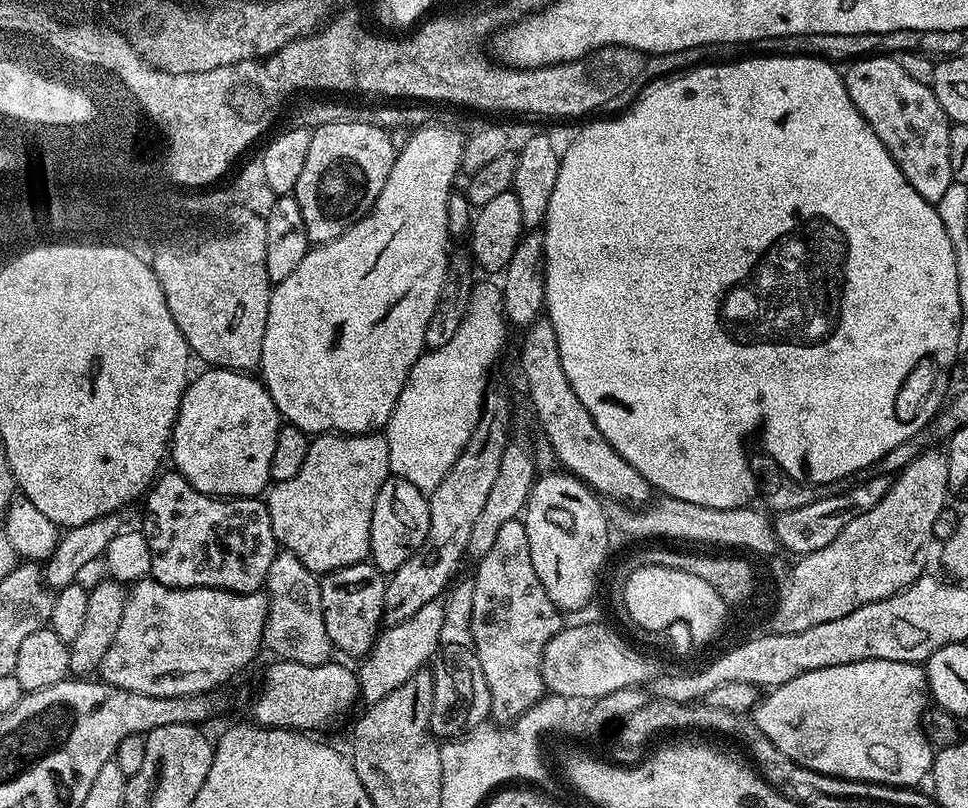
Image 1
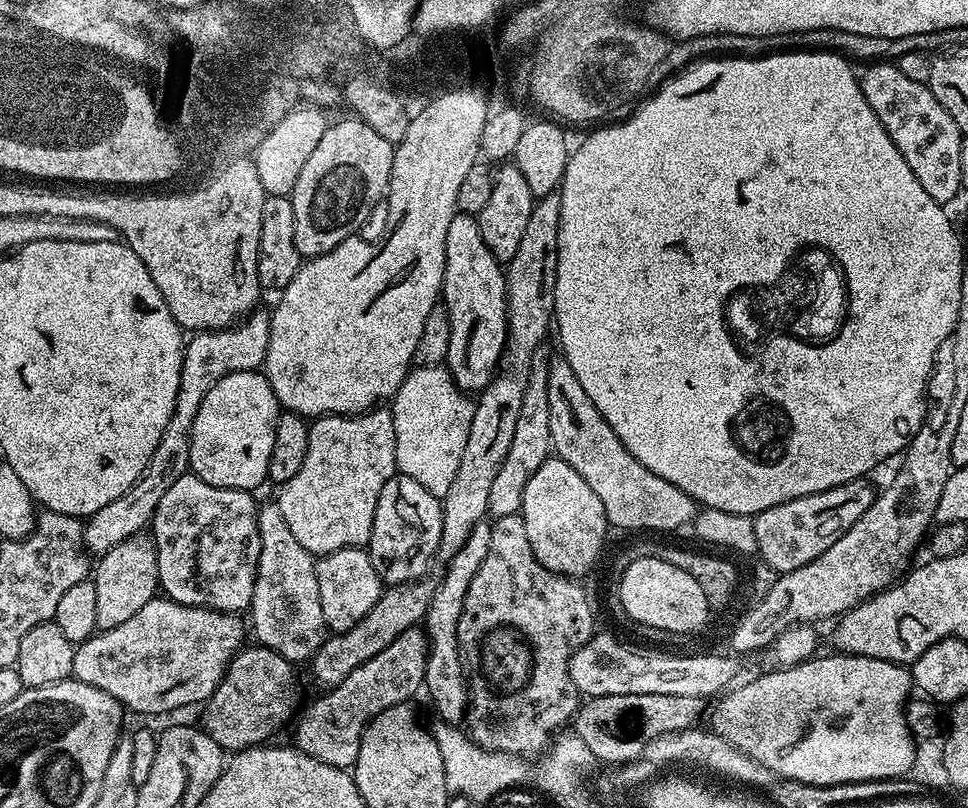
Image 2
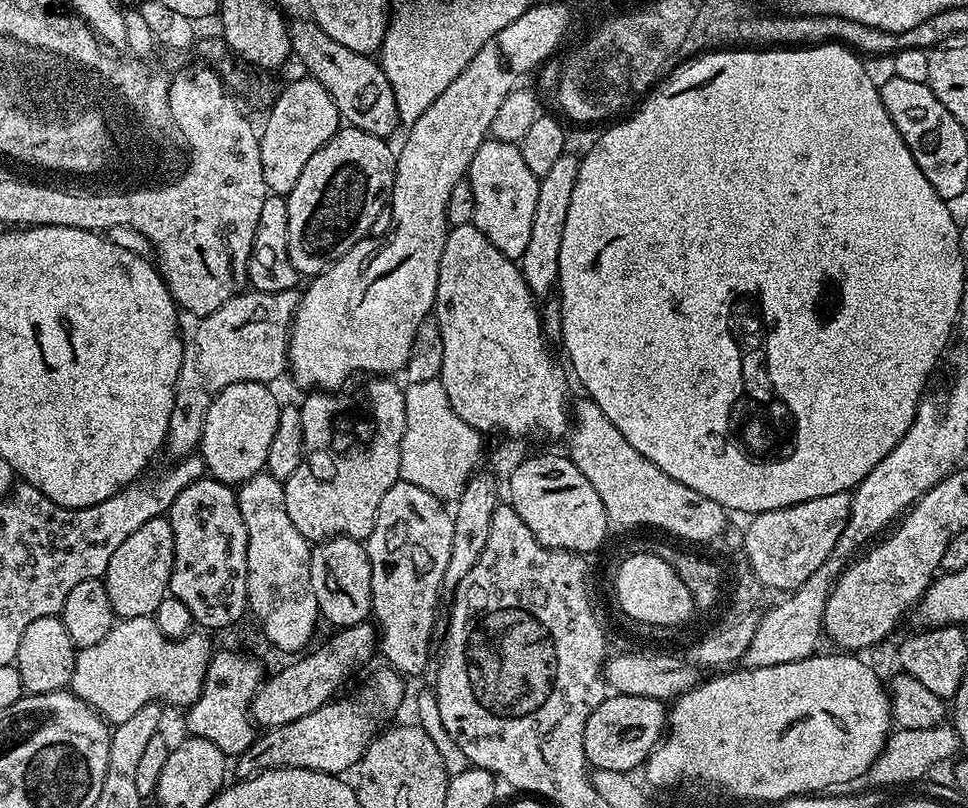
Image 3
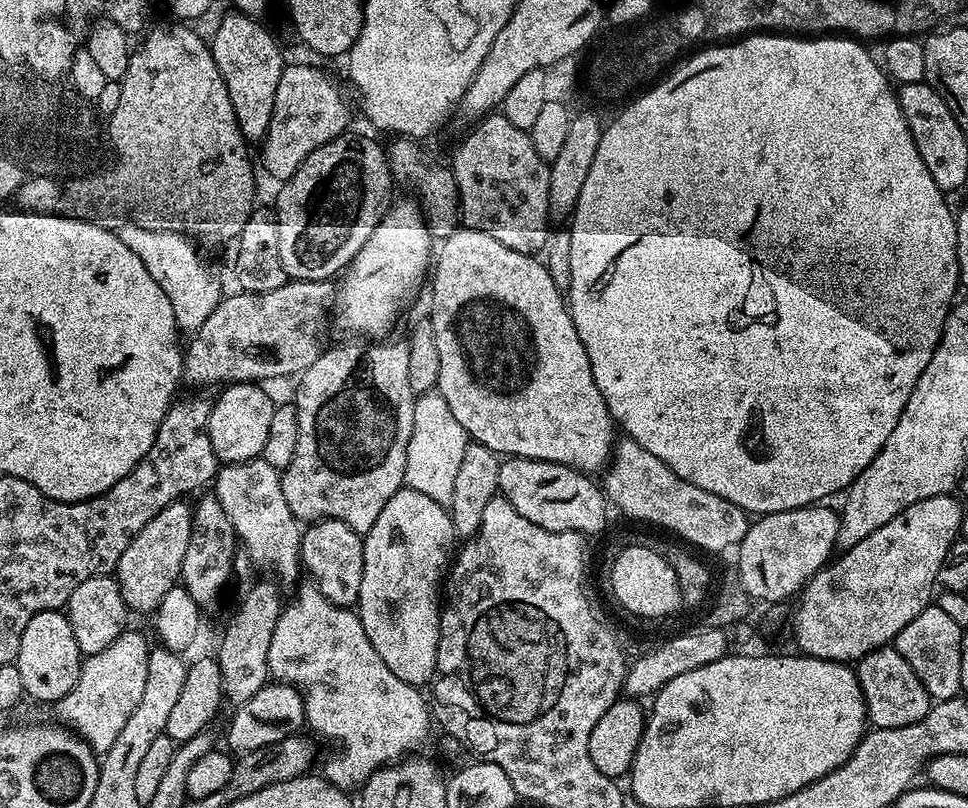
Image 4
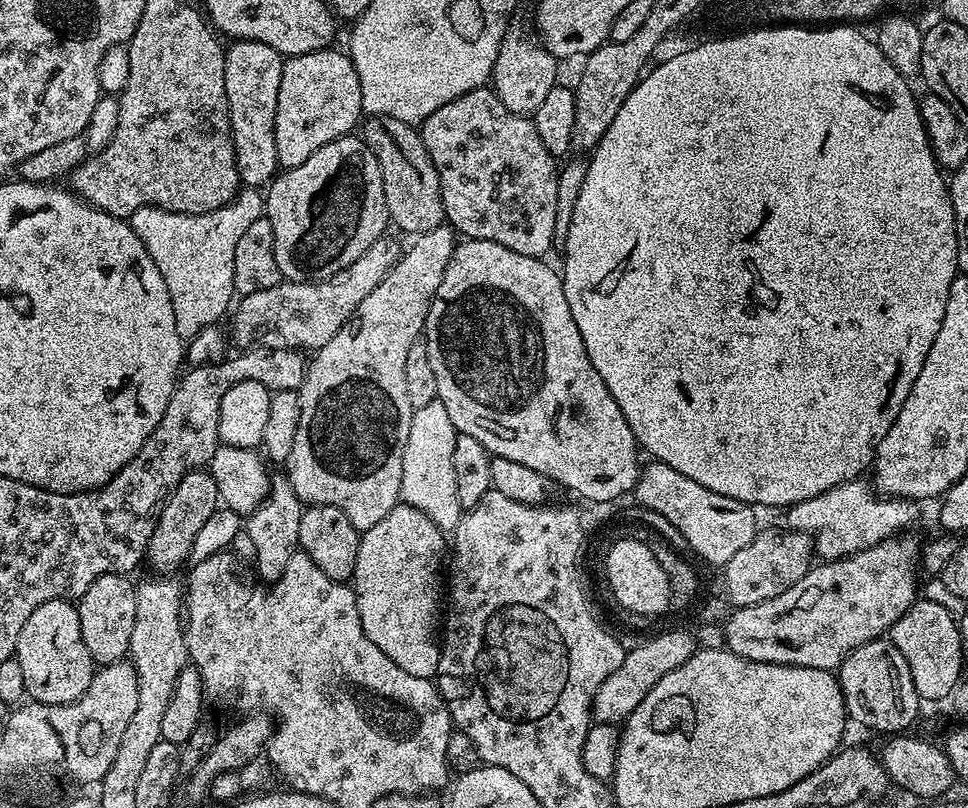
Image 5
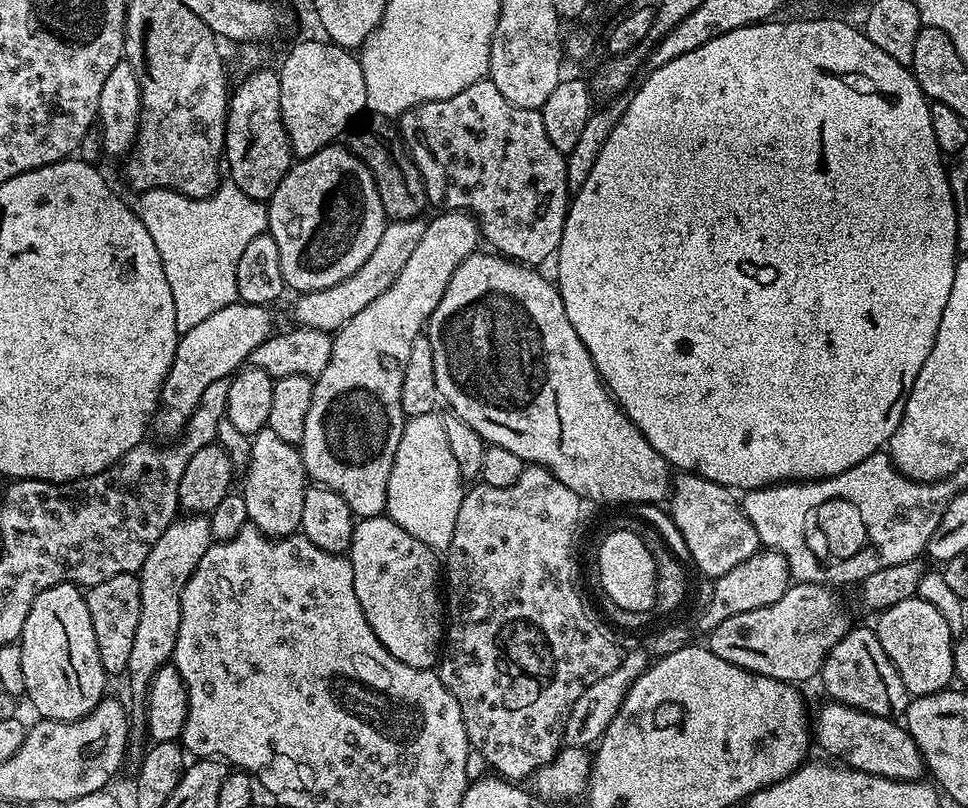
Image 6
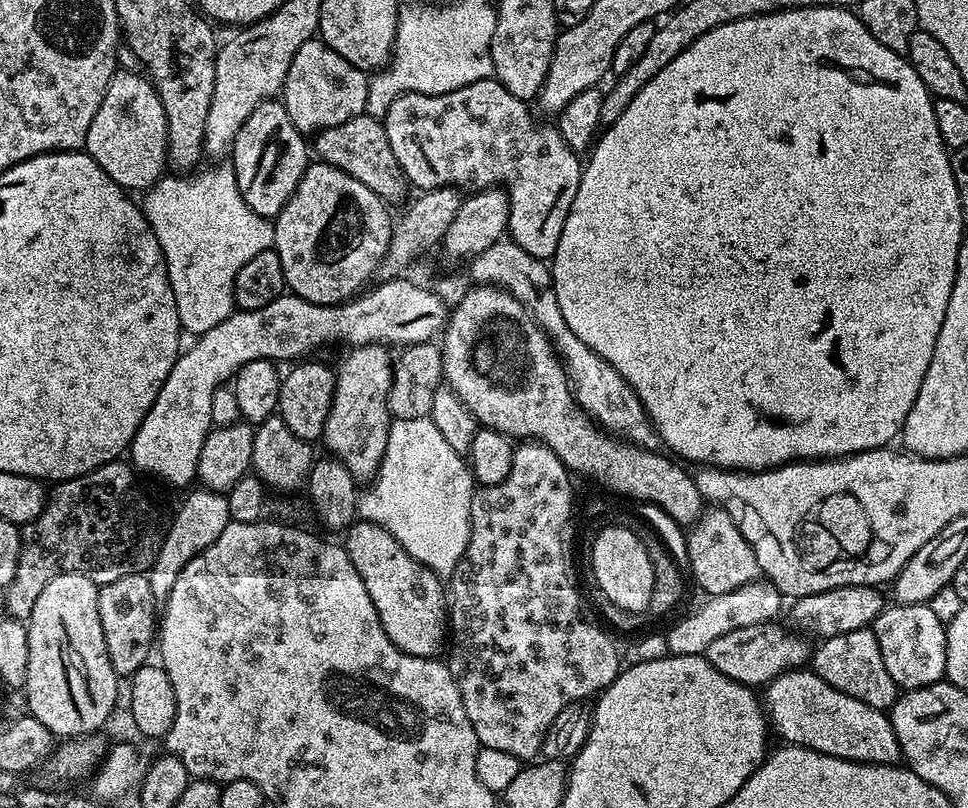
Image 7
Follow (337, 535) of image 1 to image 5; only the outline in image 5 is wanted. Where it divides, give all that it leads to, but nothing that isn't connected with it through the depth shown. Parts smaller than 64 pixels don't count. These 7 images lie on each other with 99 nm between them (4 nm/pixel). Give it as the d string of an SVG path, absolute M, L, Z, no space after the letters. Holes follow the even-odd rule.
M447 223L440 224L434 230L426 230L415 237L416 240L408 249L403 249L402 255L397 259L396 265L374 286L372 293L358 306L358 310L347 320L342 330L326 342L326 346L315 349L314 355L308 360L306 378L300 387L300 401L302 402L302 418L298 418L298 435L294 437L294 450L290 450L290 458L286 462L286 475L294 494L305 505L325 504L326 506L338 506L350 522L361 530L382 522L390 510L394 510L401 503L400 487L402 486L402 454L406 454L406 438L410 438L410 422L412 421L413 408L410 406L410 397L406 395L406 354L410 354L410 346L421 339L424 331L424 323L428 317L428 311L432 305L432 299L436 296L438 286L442 282L442 274L446 274L446 266L454 254L458 243L458 236Z

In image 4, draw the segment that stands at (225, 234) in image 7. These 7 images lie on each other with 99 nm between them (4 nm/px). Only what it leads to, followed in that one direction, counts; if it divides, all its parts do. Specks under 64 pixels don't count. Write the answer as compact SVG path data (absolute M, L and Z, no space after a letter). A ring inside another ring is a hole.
M124 224L118 229L118 234L122 242L126 242L126 247L142 262L142 266L146 266L150 278L162 286L162 294L170 298L177 329L184 334L197 332L202 322L214 314L222 299L220 280L212 273L211 266L200 257L196 249L197 241L183 232L150 230L141 224Z

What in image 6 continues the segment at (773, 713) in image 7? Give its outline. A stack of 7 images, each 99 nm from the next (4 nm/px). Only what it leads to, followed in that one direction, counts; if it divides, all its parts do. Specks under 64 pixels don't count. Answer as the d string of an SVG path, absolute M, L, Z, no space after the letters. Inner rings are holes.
M827 703L821 706L817 716L815 713L814 740L820 743L826 755L833 756L828 758L856 772L891 780L920 780L925 775L922 754L903 723L886 716L866 714L845 704Z

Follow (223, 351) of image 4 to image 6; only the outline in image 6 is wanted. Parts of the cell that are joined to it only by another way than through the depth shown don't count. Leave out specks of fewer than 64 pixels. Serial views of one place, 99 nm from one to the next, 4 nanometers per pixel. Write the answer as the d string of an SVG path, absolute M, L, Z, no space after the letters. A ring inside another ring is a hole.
M420 218L391 221L385 227L374 254L370 254L370 258L362 262L362 266L358 266L358 270L354 270L350 278L334 286L326 286L326 290L305 292L297 299L300 301L292 308L292 316L296 319L293 321L301 328L317 328L333 334L339 332L346 322L350 322L350 318L354 318L354 314L366 310L366 306L370 306L370 302L374 302L378 294L386 294L386 290L390 290L394 278L402 274L410 254L418 247L424 233L424 225L425 221Z

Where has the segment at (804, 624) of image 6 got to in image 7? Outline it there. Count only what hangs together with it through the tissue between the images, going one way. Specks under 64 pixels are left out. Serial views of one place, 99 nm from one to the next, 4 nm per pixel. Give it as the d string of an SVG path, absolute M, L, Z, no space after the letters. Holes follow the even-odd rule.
M769 622L735 628L730 630L730 634L722 634L722 638L710 642L708 647L706 655L710 666L714 666L714 670L726 674L726 678L739 684L764 686L784 672L791 672L807 665L810 660L810 644L809 648L807 644L809 641L803 635L793 634L791 631L783 632L778 625L779 623Z

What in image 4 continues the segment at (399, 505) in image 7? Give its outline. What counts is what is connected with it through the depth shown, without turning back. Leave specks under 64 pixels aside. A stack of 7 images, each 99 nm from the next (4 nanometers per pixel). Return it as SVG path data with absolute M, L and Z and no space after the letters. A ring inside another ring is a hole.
M433 390L424 396L417 396L414 430L410 434L410 446L406 450L405 485L418 490L418 494L427 494L434 498L434 502L447 506L454 498L458 466L462 463L462 454L466 454L469 443L468 433L462 430L462 426L458 426L458 418L454 418L450 406L446 406L446 398L442 398L439 391Z

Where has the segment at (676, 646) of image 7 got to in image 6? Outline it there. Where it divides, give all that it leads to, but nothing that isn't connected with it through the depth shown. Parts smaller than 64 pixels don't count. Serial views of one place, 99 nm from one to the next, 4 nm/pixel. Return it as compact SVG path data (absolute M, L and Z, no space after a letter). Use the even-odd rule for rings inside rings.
M761 550L746 562L738 562L734 570L726 570L726 574L715 577L713 584L716 585L712 588L708 609L700 616L701 633L704 634L726 622L726 618L734 618L734 614L746 614L750 610L770 606L770 602L778 602L778 598L782 598L790 586L788 563L781 552Z

